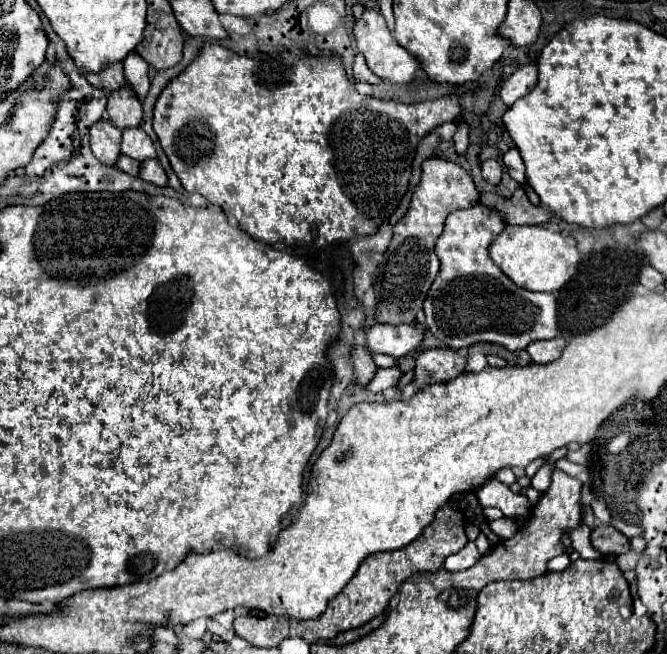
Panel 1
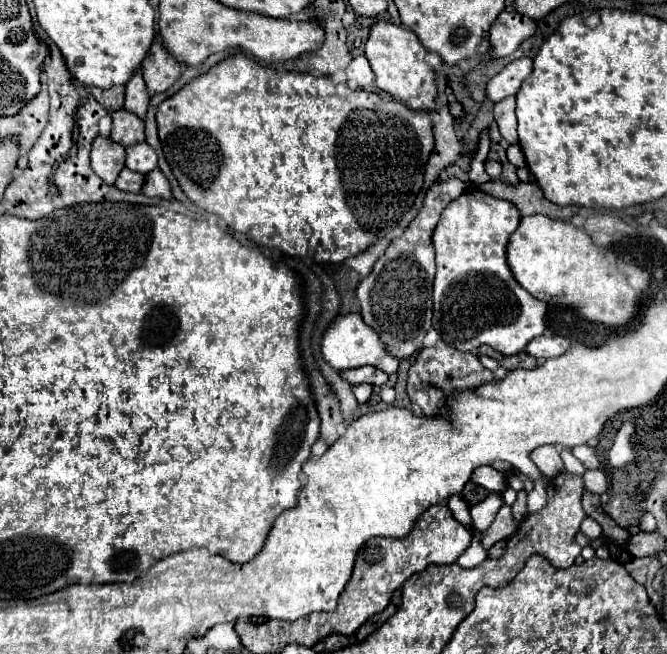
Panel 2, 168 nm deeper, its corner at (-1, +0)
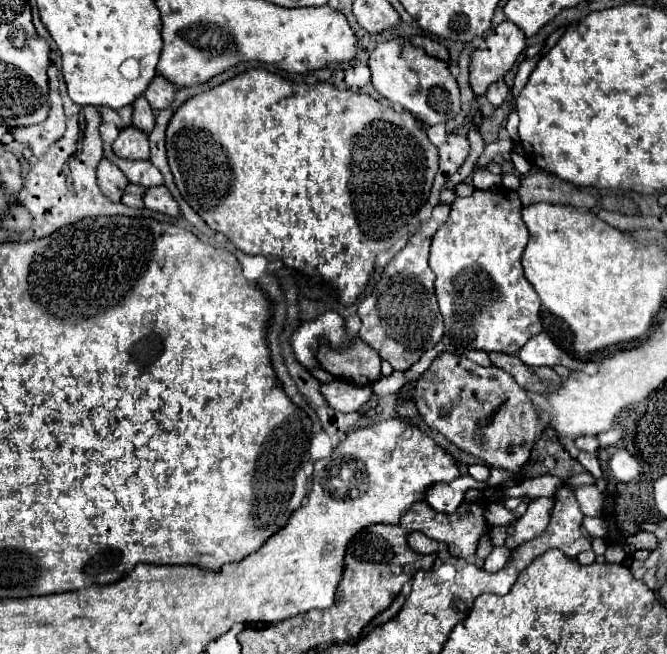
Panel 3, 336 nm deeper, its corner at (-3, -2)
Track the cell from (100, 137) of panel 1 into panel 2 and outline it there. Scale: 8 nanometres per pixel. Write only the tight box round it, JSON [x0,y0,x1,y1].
[90,135,124,185]

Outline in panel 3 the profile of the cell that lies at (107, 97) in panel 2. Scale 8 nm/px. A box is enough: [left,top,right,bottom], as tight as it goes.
[100,107,132,129]

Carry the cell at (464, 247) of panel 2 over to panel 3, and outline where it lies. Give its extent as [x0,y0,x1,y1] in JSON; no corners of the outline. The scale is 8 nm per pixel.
[430,185,540,355]

